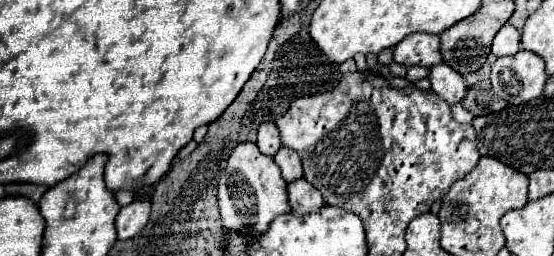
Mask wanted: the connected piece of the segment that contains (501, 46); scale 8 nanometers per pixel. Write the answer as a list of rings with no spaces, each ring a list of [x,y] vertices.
[[[505,24],[497,32],[497,36],[493,38],[491,52],[495,56],[513,56],[519,50],[521,50],[521,34],[519,34],[519,30],[513,28],[511,24]]]

